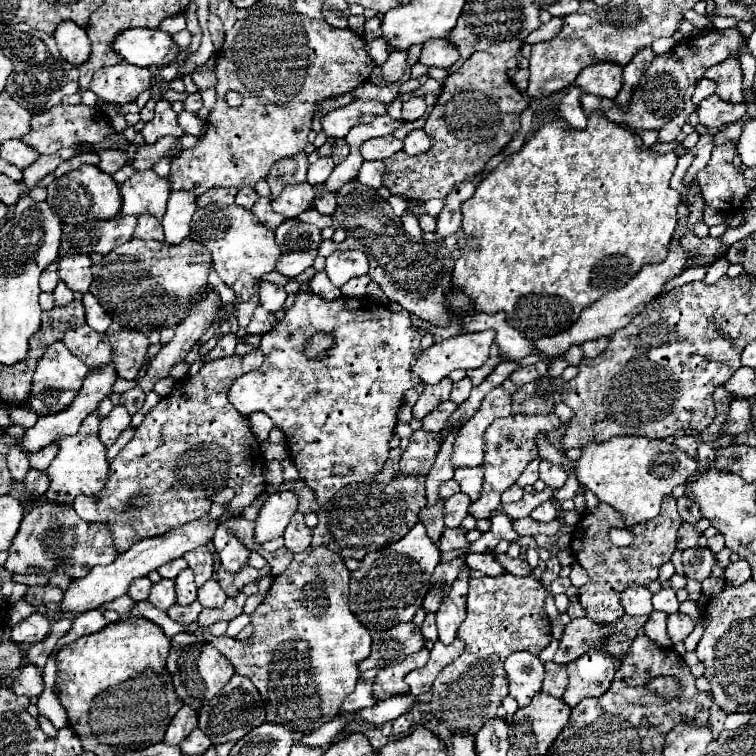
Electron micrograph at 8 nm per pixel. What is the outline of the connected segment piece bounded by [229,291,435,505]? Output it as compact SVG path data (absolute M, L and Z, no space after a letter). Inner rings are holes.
M299 291L293 307L285 313L285 319L261 339L259 349L265 357L263 365L233 381L229 401L243 415L263 411L273 419L275 427L285 433L289 455L299 477L315 491L317 503L323 505L341 487L367 481L383 469L391 449L389 439L397 425L397 411L403 405L403 393L421 383L421 379L413 375L411 367L417 361L417 355L433 343L435 339L427 329L411 325L407 311L393 313L369 297L339 297L335 301L327 301L311 291ZM319 331L333 335L335 343L325 355L309 359L301 353L301 343Z

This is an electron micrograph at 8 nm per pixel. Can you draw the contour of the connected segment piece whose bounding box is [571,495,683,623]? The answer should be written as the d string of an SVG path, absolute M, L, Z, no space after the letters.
M667 495L663 499L661 513L655 517L655 521L647 521L631 527L631 533L635 535L635 543L623 549L623 547L615 547L609 541L609 531L613 527L627 527L621 515L617 515L613 507L605 507L605 503L601 503L595 513L587 513L575 527L571 541L571 551L577 563L589 573L589 583L585 583L579 589L581 591L579 601L587 609L587 617L591 617L597 623L611 623L619 619L625 613L621 605L621 593L633 583L649 585L659 577L659 567L667 563L675 551L675 535L681 523L683 521L677 513L675 497Z

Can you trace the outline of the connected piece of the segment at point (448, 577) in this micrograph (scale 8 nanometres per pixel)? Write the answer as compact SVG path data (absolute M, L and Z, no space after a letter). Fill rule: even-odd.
M461 555L449 563L439 563L431 575L431 587L429 587L429 593L423 601L423 609L425 613L437 613L441 601L449 595L451 591L451 583L459 577L461 569L465 567L465 557L467 555Z

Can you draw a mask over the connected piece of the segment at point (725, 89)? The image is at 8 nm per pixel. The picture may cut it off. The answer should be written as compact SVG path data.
M729 55L719 65L709 67L709 71L705 71L705 77L713 79L717 83L717 91L715 93L721 99L743 101L743 91L741 91L743 73L741 73L741 65L737 61L737 55Z

